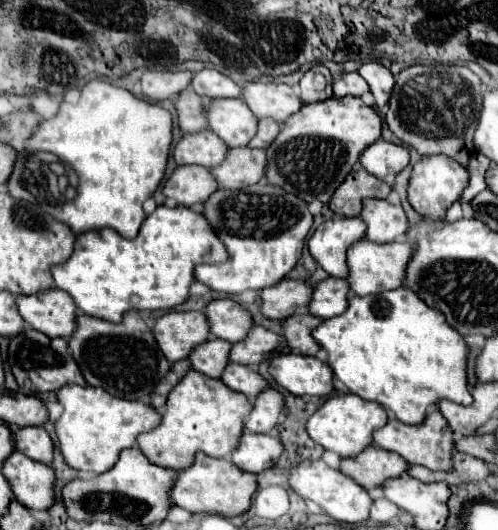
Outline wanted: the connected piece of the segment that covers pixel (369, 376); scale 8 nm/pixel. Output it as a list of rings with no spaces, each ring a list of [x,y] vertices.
[[[395,288],[373,296],[349,296],[349,306],[341,316],[323,320],[313,332],[317,344],[327,352],[329,368],[353,394],[363,400],[373,400],[389,410],[403,424],[421,424],[429,408],[441,398],[457,404],[471,404],[473,398],[467,390],[467,346],[459,332],[453,330],[439,310],[429,308],[423,300],[407,288]]]

